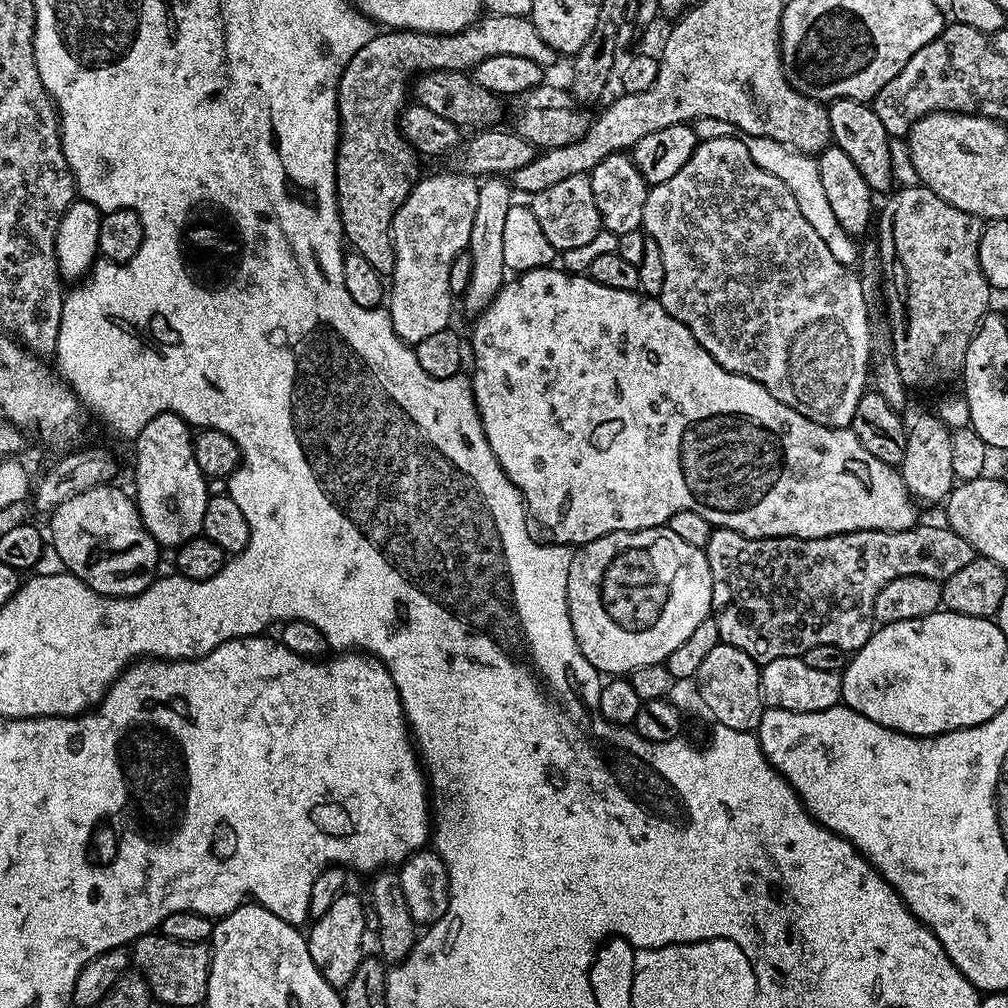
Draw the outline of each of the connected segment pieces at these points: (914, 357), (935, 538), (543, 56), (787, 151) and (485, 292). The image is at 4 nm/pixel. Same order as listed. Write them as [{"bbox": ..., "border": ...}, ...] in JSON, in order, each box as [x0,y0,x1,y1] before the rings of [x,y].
[{"bbox":[878,186,994,390],"border":[[[923,186],[916,187],[904,188],[900,193],[897,191],[891,197],[893,200],[881,212],[880,209],[878,212],[878,220],[880,216],[878,265],[882,273],[882,300],[884,304],[885,302],[888,303],[888,312],[892,315],[892,318],[890,317],[890,327],[898,369],[900,369],[907,387],[912,390],[920,387],[936,388],[939,384],[948,384],[955,376],[957,379],[963,373],[964,365],[968,363],[968,347],[970,342],[974,338],[981,320],[989,315],[990,308],[988,308],[988,303],[991,302],[992,296],[994,297],[993,288],[989,286],[982,274],[982,266],[978,266],[978,242],[982,238],[982,230],[984,229],[981,217],[971,216],[966,210],[958,210],[954,206],[950,206],[950,202],[942,202],[942,198],[938,198],[938,194],[934,194],[929,188]]]},{"bbox":[703,522,976,666],"border":[[[920,522],[914,528],[897,532],[862,530],[861,532],[847,532],[841,536],[827,536],[813,540],[803,540],[797,536],[763,536],[755,540],[729,528],[713,527],[710,542],[703,549],[704,553],[708,555],[710,578],[712,579],[712,611],[710,616],[711,619],[718,622],[718,634],[721,641],[750,654],[750,658],[761,666],[774,662],[774,658],[803,657],[804,652],[811,650],[814,646],[838,646],[842,651],[854,654],[873,634],[874,598],[878,598],[878,590],[882,590],[882,586],[886,586],[886,582],[894,582],[894,578],[902,578],[903,576],[925,576],[943,582],[950,578],[950,574],[962,570],[962,566],[966,566],[970,561],[976,559],[976,552],[970,546],[970,542],[966,542],[966,538],[958,538],[958,534],[954,534],[952,528],[943,523],[940,524]]]},{"bbox":[336,14,558,278],"border":[[[484,14],[475,24],[460,32],[381,31],[373,40],[366,42],[366,46],[362,46],[362,50],[358,50],[354,58],[350,58],[346,70],[342,70],[342,78],[336,91],[340,115],[340,145],[336,147],[336,205],[340,211],[340,230],[343,239],[352,243],[349,244],[351,251],[362,254],[362,258],[366,258],[366,262],[370,262],[370,266],[374,266],[374,270],[378,270],[385,278],[391,277],[396,261],[392,245],[392,219],[422,176],[418,153],[401,134],[398,119],[406,104],[404,83],[408,80],[408,72],[468,72],[478,62],[494,58],[494,54],[514,54],[518,58],[530,58],[530,62],[545,66],[551,66],[558,60],[556,51],[546,42],[542,42],[542,34],[538,34],[531,18],[510,14]]]},{"bbox":[746,136,858,266],"border":[[[750,136],[747,137],[746,143],[750,150],[750,158],[754,158],[754,162],[758,166],[762,166],[762,170],[766,170],[770,174],[774,174],[774,178],[782,178],[782,182],[786,182],[786,186],[798,202],[798,210],[802,210],[806,222],[810,222],[810,226],[814,226],[818,238],[822,238],[822,242],[826,242],[830,254],[834,254],[834,258],[838,258],[838,262],[849,266],[855,265],[858,260],[857,241],[850,234],[846,234],[846,230],[838,224],[838,218],[834,218],[834,210],[830,210],[830,201],[822,191],[822,178],[818,174],[816,160],[811,155],[798,152],[787,144],[774,142],[769,136]]]},{"bbox":[462,178,514,314],"border":[[[488,178],[478,190],[478,210],[474,210],[474,226],[470,226],[470,242],[467,252],[474,262],[470,274],[470,284],[462,297],[464,308],[471,314],[484,311],[491,300],[499,294],[506,283],[506,269],[502,262],[502,237],[506,222],[506,210],[514,203],[514,192],[509,181],[504,178]]]}]

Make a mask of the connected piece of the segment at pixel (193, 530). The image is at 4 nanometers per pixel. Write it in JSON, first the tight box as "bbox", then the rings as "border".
{"bbox":[134,412,207,550],"border":[[[163,412],[134,438],[136,444],[136,492],[134,499],[146,530],[165,549],[175,550],[202,533],[202,514],[206,514],[207,479],[194,462],[194,432],[178,414]]]}

